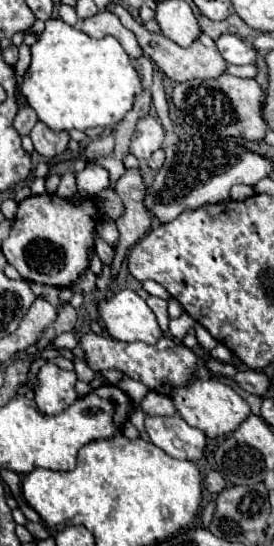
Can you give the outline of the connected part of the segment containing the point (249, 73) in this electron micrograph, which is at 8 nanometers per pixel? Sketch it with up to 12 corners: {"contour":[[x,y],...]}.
{"contour":[[229,65],[227,71],[235,77],[253,79],[255,65]]}

